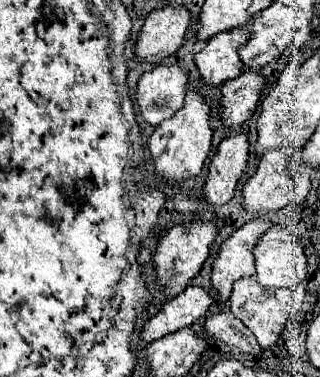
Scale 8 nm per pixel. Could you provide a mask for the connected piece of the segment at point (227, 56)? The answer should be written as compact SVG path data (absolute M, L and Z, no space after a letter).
M238 27L238 31L222 31L222 35L214 35L214 39L208 39L206 49L194 57L202 81L218 85L238 77L242 73L242 61L238 59L238 51L248 41L248 27Z

